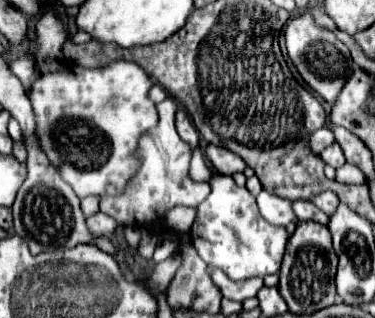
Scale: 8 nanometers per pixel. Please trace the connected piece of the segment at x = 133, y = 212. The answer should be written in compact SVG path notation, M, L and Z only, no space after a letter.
M166 98L156 106L160 122L158 126L142 138L142 146L138 146L138 154L142 154L142 166L140 172L134 176L134 182L126 188L126 194L122 198L102 198L100 210L122 226L136 226L136 224L156 224L160 226L164 222L164 214L178 204L184 206L198 206L208 194L210 185L208 182L194 182L188 176L188 166L192 158L190 146L178 136L174 128L174 114L178 110L178 102L174 98Z

